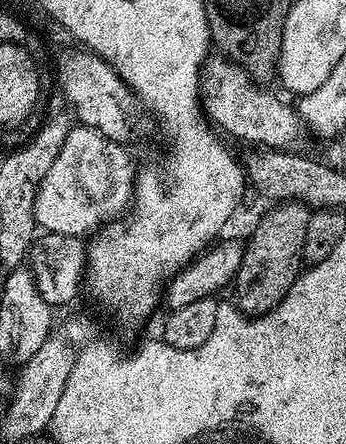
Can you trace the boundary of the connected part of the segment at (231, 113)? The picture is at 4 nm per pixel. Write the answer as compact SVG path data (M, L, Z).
M209 57L199 69L199 98L207 119L226 133L244 140L246 144L267 149L289 149L300 136L304 126L293 105L284 104L276 95L260 88L246 70L230 59Z

